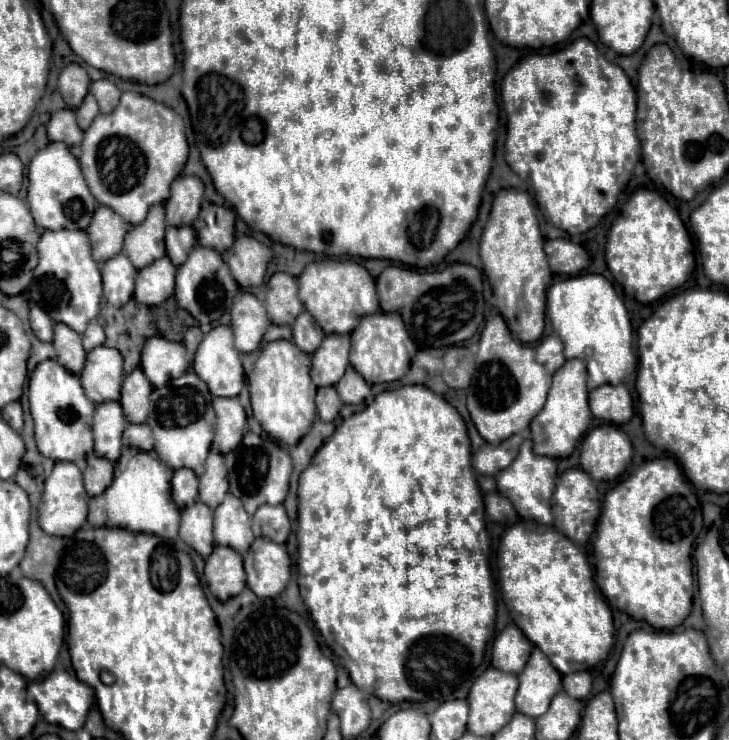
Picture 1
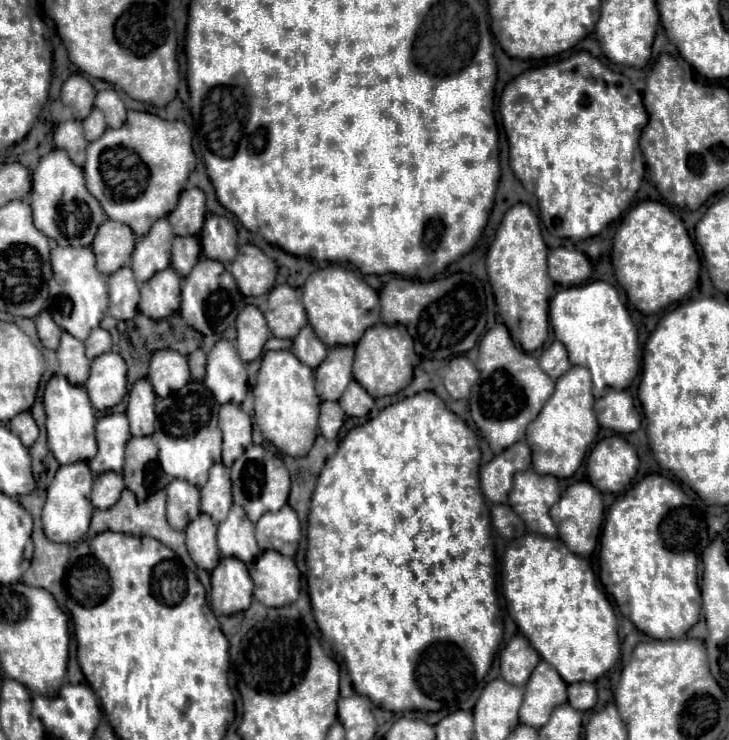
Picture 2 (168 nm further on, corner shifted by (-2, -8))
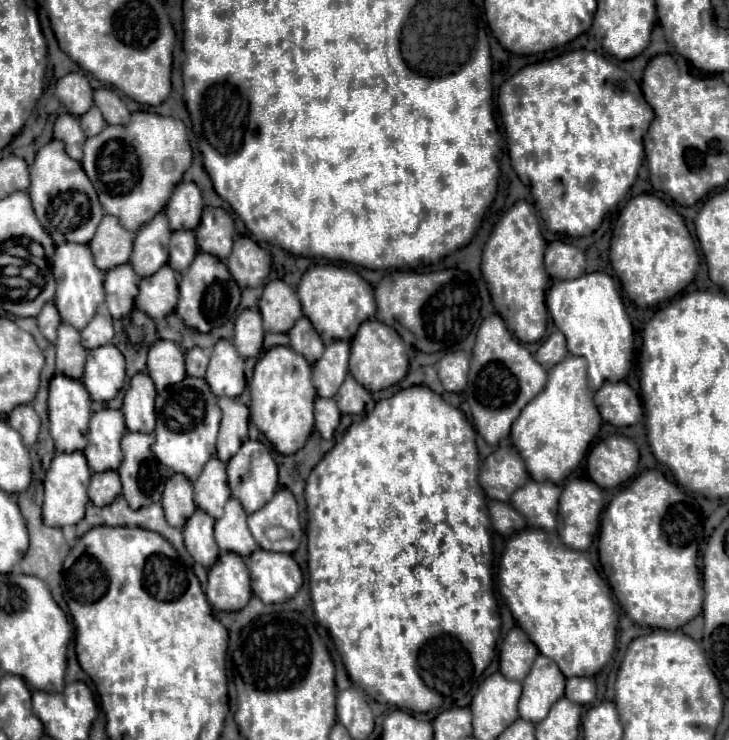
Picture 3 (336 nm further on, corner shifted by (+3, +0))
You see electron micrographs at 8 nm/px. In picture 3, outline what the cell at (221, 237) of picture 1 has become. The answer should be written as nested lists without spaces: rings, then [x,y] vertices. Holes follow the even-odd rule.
[[[206,208],[194,234],[202,252],[210,252],[224,260],[232,250],[234,220],[222,208]]]

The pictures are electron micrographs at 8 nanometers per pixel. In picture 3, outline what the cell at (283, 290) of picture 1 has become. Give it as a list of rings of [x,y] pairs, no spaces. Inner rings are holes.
[[[272,280],[264,286],[258,310],[266,332],[288,332],[302,318],[300,300],[284,280]]]

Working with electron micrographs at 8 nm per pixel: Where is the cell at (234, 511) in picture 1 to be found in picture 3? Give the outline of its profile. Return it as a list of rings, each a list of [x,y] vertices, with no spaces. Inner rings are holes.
[[[230,498],[226,502],[224,516],[218,518],[214,524],[214,538],[224,552],[236,552],[242,558],[254,552],[256,542],[246,526],[246,512],[242,504],[238,504],[238,500]]]

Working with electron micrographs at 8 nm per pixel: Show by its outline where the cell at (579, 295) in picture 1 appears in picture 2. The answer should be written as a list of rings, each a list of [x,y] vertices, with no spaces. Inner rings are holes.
[[[595,280],[583,286],[565,288],[553,296],[549,318],[555,338],[569,350],[571,364],[591,370],[595,398],[605,394],[609,388],[625,390],[635,380],[641,367],[637,328],[615,286]]]

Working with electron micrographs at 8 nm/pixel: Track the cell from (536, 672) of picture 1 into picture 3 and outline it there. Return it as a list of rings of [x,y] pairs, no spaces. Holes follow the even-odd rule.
[[[540,654],[522,682],[522,698],[518,704],[520,718],[534,724],[544,720],[550,706],[564,696],[564,682],[566,678],[554,660]]]

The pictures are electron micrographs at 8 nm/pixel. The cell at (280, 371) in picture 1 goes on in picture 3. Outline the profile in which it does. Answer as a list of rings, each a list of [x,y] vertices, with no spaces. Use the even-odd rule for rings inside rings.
[[[274,346],[266,350],[254,366],[250,390],[250,416],[258,430],[272,442],[280,454],[298,452],[314,428],[316,390],[310,380],[310,364],[290,346]]]

